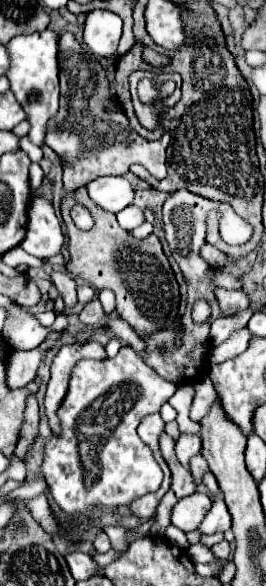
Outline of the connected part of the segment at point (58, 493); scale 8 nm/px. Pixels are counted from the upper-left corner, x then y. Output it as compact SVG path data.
M123 345L113 359L83 359L75 365L67 395L57 411L61 433L53 433L45 443L43 465L39 471L45 477L55 503L71 525L85 523L95 507L131 507L135 499L159 489L163 471L155 461L149 445L137 437L137 425L145 415L157 413L175 391L177 387L171 381L161 379L129 345Z

